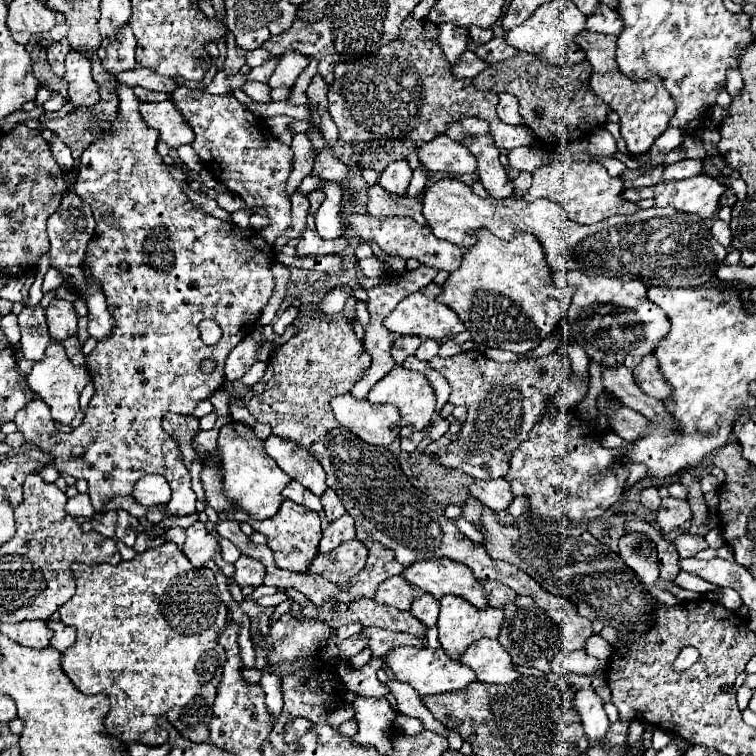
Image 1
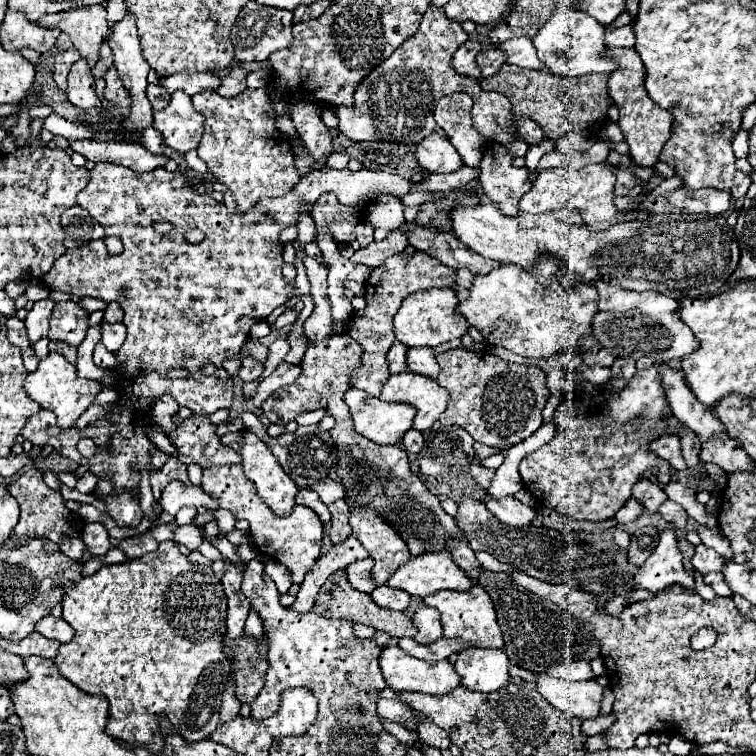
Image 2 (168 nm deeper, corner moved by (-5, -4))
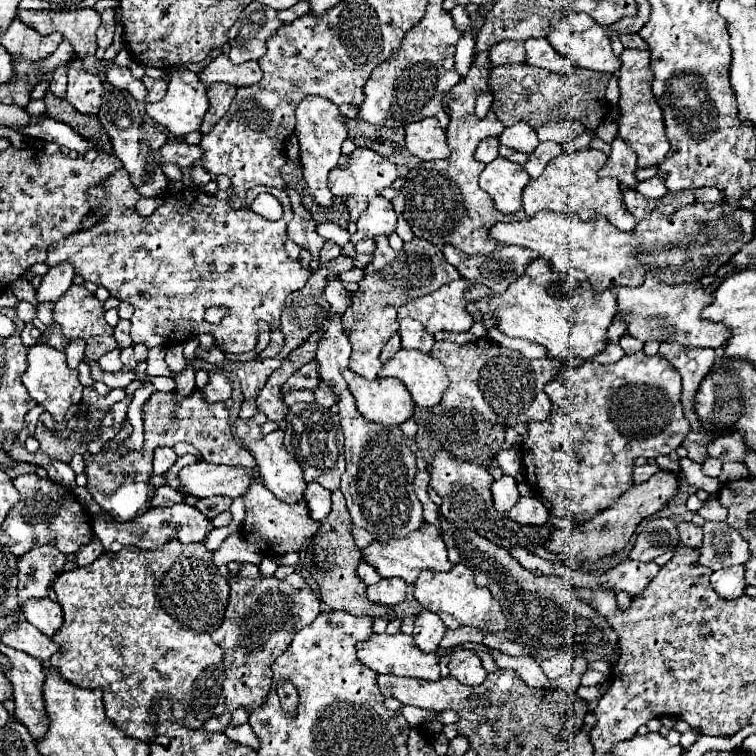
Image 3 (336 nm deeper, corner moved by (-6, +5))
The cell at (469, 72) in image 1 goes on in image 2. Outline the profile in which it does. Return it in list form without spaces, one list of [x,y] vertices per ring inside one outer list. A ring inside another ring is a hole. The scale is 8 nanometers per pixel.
[[[482,50],[478,56],[476,56],[476,64],[482,72],[482,78],[486,76],[494,76],[494,72],[500,70],[500,66],[506,62],[506,54],[500,52],[500,50]]]

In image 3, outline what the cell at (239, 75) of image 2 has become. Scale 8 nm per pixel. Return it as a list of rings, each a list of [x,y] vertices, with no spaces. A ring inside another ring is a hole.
[[[211,83],[209,89],[207,89],[207,97],[209,97],[209,111],[203,119],[203,125],[201,125],[201,135],[203,133],[209,133],[213,129],[213,125],[227,113],[233,97],[235,97],[235,87],[233,85],[227,85],[227,83]]]

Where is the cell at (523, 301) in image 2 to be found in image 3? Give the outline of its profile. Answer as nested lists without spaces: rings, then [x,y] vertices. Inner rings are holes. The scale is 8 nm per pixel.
[[[531,261],[525,275],[519,277],[503,295],[477,301],[475,307],[483,313],[491,311],[499,321],[499,331],[507,337],[523,337],[551,351],[551,359],[559,361],[589,361],[599,355],[609,343],[607,329],[617,313],[613,291],[595,291],[587,277],[555,273],[549,261]]]

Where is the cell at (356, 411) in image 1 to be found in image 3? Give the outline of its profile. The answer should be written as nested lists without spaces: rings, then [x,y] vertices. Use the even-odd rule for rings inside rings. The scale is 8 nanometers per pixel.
[[[351,369],[343,371],[343,379],[349,385],[351,395],[357,401],[359,413],[375,423],[401,425],[413,415],[413,399],[401,381],[385,377],[367,381]]]

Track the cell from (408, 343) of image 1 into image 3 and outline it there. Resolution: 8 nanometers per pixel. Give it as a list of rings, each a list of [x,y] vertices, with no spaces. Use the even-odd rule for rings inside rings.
[[[395,333],[389,341],[387,341],[387,345],[383,347],[383,351],[379,353],[379,359],[381,359],[381,363],[387,363],[397,351],[401,349],[401,337],[399,337],[399,333]]]

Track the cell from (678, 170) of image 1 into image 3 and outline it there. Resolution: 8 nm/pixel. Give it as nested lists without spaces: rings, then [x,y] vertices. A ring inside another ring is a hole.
[[[651,177],[647,181],[641,181],[641,183],[637,183],[635,189],[647,199],[659,199],[659,197],[663,197],[667,193],[667,189],[665,189],[665,185],[663,185],[663,181],[659,177]]]

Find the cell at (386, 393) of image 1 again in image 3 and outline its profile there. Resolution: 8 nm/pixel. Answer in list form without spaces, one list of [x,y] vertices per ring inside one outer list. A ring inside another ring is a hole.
[[[399,349],[399,353],[381,367],[379,377],[397,377],[409,389],[417,407],[437,405],[449,385],[445,365],[433,355],[413,349]]]

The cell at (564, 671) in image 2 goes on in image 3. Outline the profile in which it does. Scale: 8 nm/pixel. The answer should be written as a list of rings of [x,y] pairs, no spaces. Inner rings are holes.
[[[557,653],[557,655],[551,657],[551,659],[539,661],[543,673],[545,673],[549,679],[559,679],[563,673],[567,673],[567,671],[571,669],[571,663],[573,663],[571,653]]]

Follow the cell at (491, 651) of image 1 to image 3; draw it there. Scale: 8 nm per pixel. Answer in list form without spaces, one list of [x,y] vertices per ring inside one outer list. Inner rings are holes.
[[[463,649],[463,651],[455,651],[447,663],[449,667],[449,675],[455,677],[457,681],[461,681],[463,685],[481,685],[487,677],[481,659],[477,657],[475,651]]]

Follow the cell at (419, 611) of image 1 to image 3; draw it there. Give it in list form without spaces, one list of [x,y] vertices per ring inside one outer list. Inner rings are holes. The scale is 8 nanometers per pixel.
[[[421,611],[415,621],[413,637],[415,637],[417,647],[423,653],[435,653],[439,649],[439,641],[443,639],[445,631],[447,629],[445,629],[443,621],[439,619],[439,615],[435,615],[431,611]]]

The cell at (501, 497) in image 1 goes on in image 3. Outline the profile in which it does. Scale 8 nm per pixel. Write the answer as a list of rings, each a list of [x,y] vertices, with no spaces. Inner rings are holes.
[[[521,497],[509,511],[509,517],[521,525],[547,525],[549,509],[537,497]]]

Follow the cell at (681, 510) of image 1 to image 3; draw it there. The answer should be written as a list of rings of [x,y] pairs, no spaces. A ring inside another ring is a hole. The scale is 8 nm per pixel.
[[[627,559],[603,573],[575,571],[571,577],[571,583],[577,587],[599,587],[613,593],[625,591],[635,599],[639,597],[639,593],[643,593],[643,587],[651,583],[651,579],[659,573],[659,569],[661,567],[657,563],[639,563],[639,561]]]

